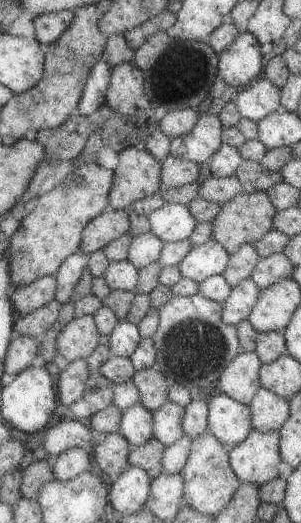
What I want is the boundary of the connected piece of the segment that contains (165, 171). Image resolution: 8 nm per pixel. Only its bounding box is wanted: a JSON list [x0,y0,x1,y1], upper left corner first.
[160,156,199,188]

